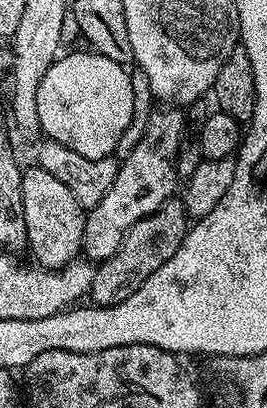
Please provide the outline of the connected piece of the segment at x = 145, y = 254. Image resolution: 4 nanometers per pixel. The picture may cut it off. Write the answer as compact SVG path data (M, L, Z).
M177 197L169 198L163 206L144 216L124 236L120 248L106 261L97 263L89 297L100 306L117 306L120 300L132 296L149 274L156 272L186 238L188 215L186 206Z

